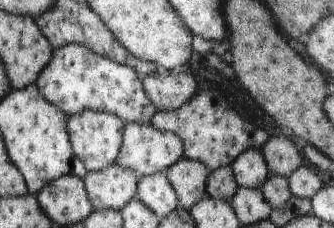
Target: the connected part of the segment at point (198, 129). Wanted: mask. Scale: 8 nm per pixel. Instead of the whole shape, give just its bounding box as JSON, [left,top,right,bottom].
[151,91,269,172]

